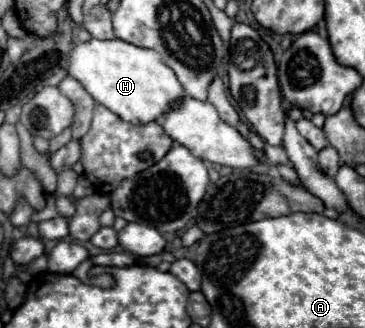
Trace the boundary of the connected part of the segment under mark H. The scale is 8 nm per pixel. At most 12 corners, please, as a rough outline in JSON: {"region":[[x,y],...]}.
{"region":[[92,39],[68,75],[134,125],[186,95],[154,49]]}

